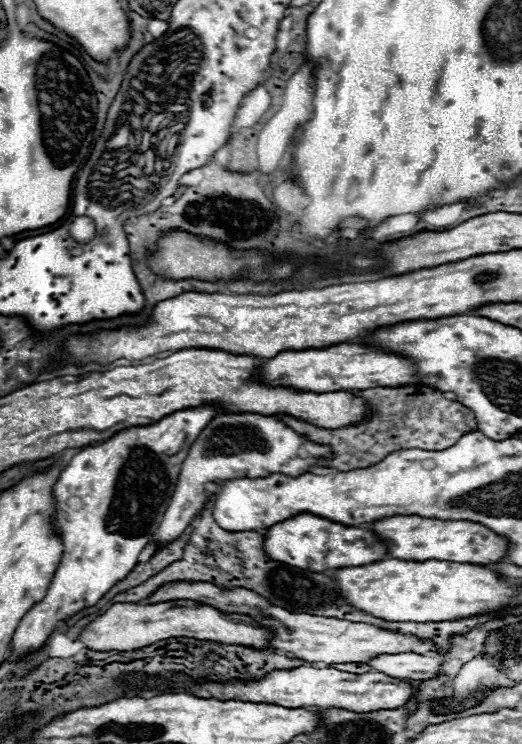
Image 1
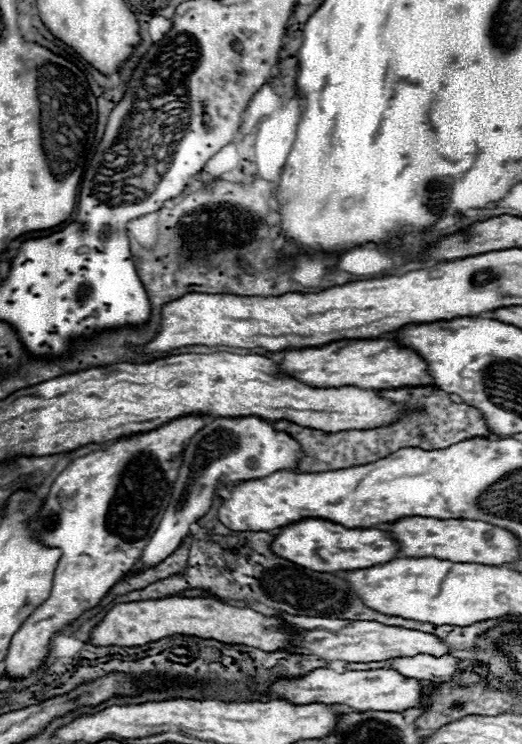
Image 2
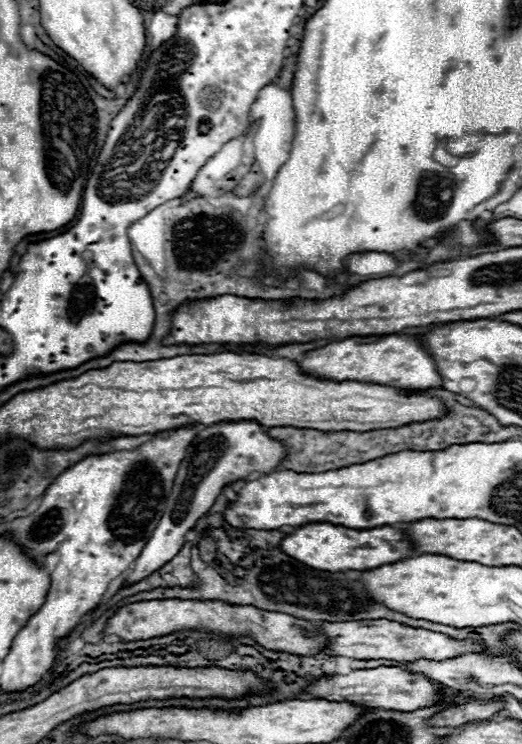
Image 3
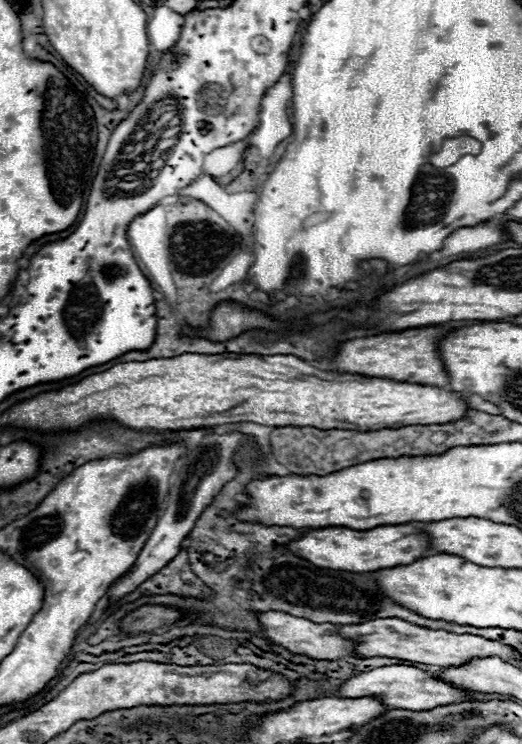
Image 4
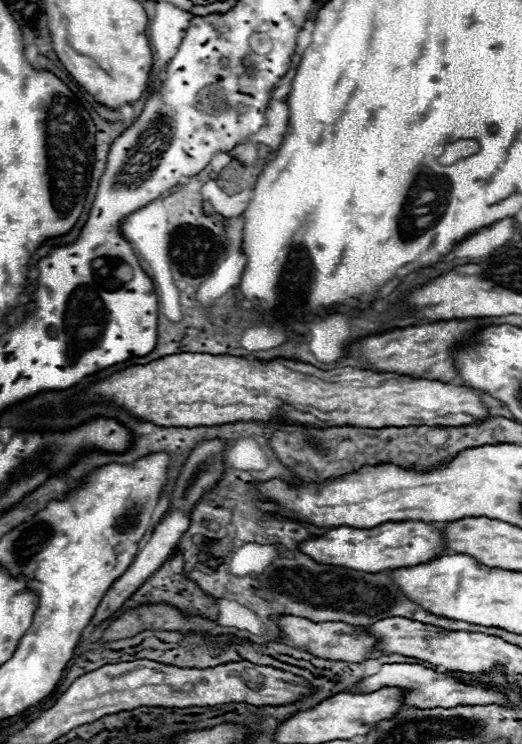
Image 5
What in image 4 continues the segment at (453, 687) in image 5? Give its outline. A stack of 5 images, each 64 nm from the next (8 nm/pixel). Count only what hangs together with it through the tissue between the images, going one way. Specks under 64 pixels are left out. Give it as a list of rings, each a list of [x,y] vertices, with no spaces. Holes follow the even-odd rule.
[[[380,666],[370,672],[360,672],[350,676],[336,692],[340,698],[364,698],[372,696],[378,698],[386,708],[400,708],[400,710],[432,710],[436,706],[454,704],[460,700],[472,700],[472,696],[466,690],[454,688],[440,678],[430,678],[424,670],[414,666]]]

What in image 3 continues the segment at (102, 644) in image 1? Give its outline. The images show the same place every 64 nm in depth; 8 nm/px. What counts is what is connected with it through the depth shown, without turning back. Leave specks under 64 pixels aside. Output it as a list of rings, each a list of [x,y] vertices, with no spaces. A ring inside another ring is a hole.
[[[178,598],[126,604],[118,608],[116,614],[106,622],[102,636],[114,634],[124,642],[136,642],[136,640],[166,636],[176,630],[204,630],[224,638],[250,636],[266,650],[284,650],[288,654],[298,654],[298,656],[320,656],[326,642],[322,634],[316,634],[316,628],[310,622],[282,612],[266,612],[254,606],[232,606],[220,600],[204,602],[204,600],[178,600]]]

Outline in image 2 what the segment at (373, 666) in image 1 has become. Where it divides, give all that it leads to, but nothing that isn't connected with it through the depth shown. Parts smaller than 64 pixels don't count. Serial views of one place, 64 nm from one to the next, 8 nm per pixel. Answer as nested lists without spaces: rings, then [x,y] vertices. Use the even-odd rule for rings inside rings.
[[[418,654],[418,656],[390,658],[390,660],[386,660],[386,668],[392,668],[406,678],[446,682],[454,676],[454,672],[458,672],[458,658],[454,658],[452,654],[444,654],[440,658],[428,656],[428,654]]]

